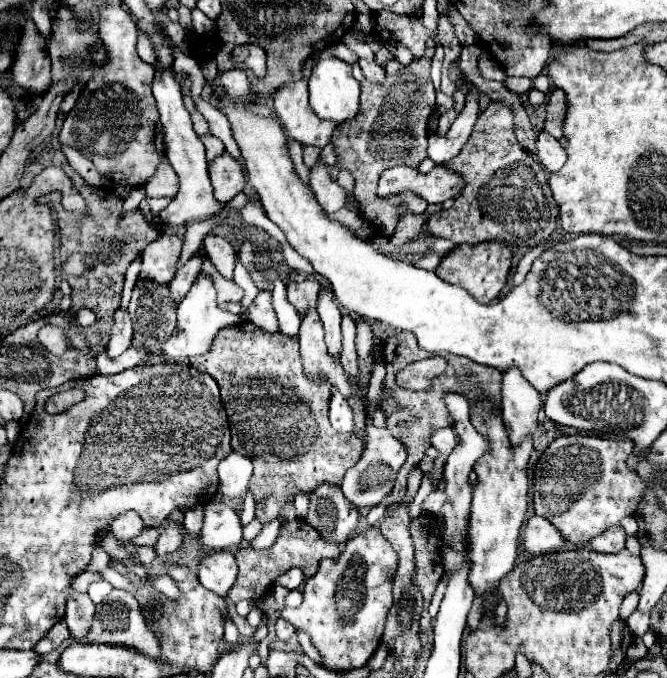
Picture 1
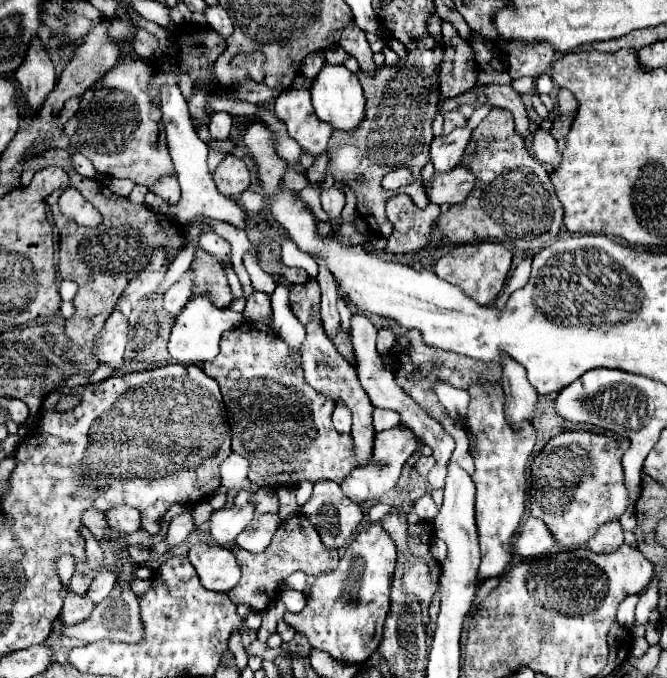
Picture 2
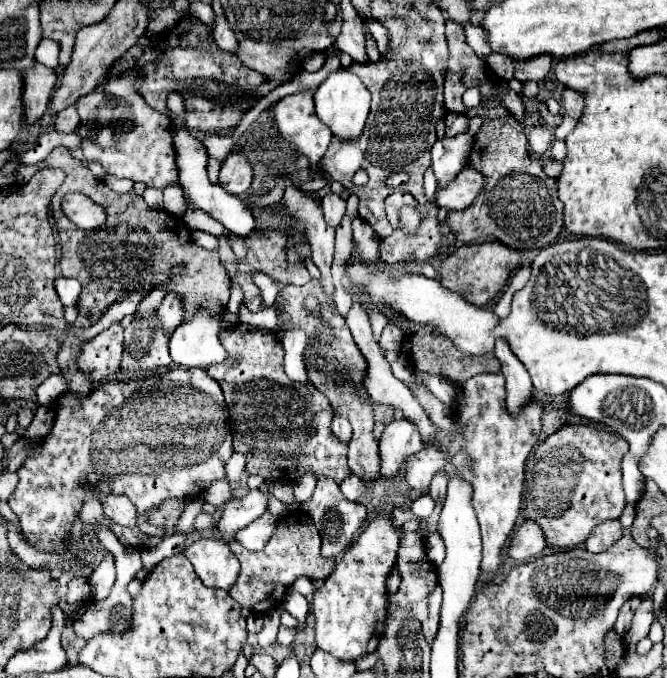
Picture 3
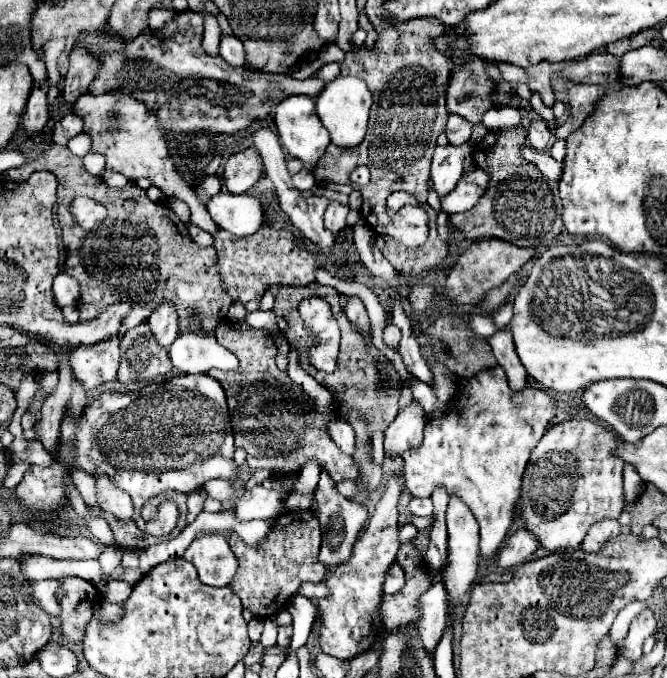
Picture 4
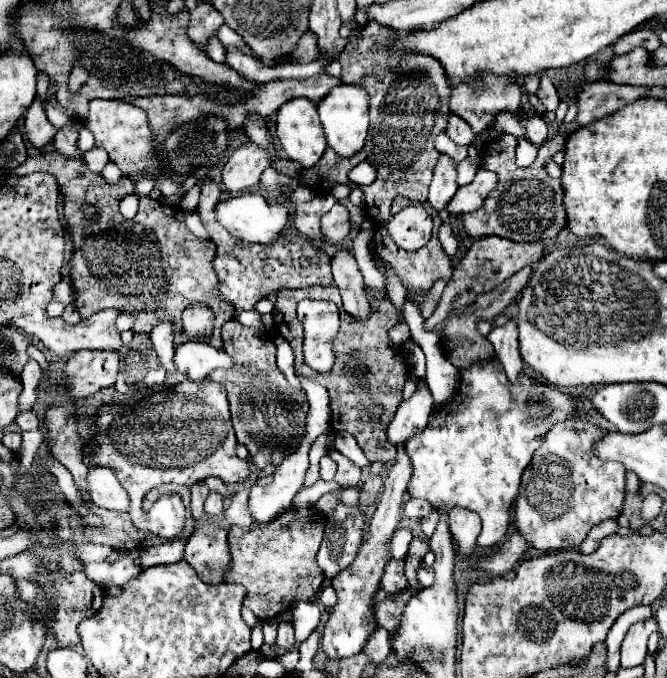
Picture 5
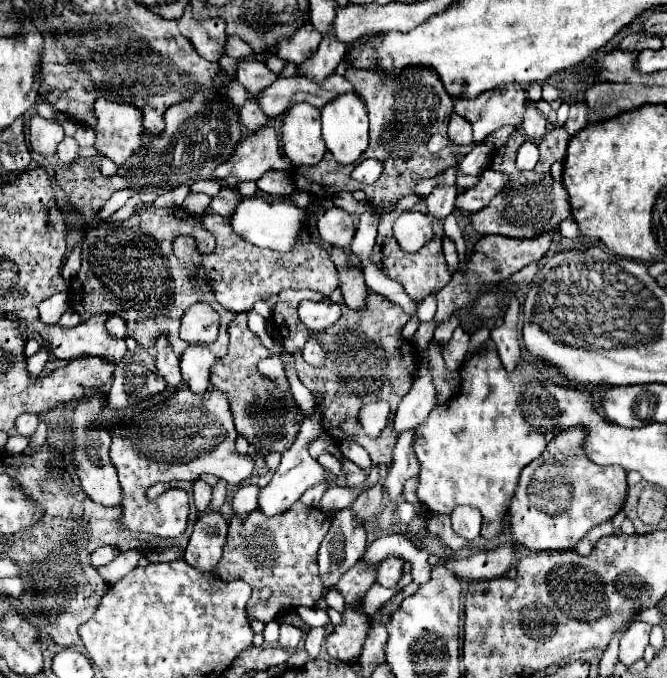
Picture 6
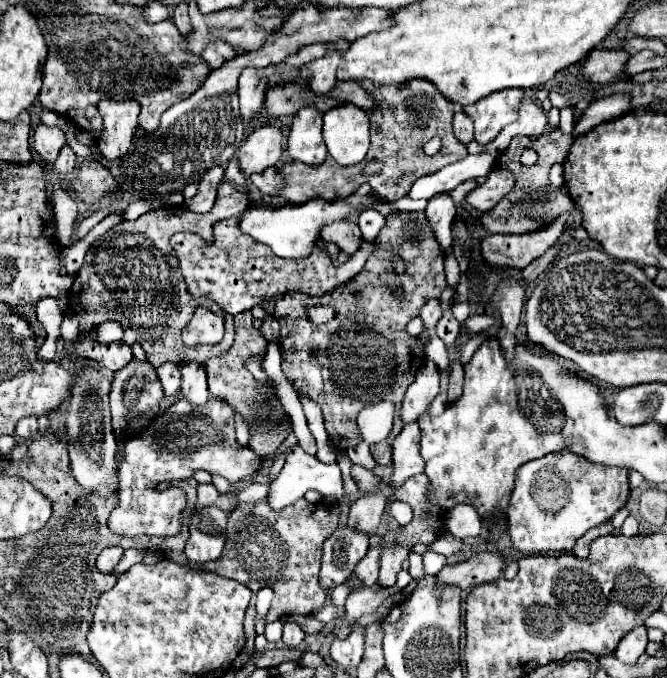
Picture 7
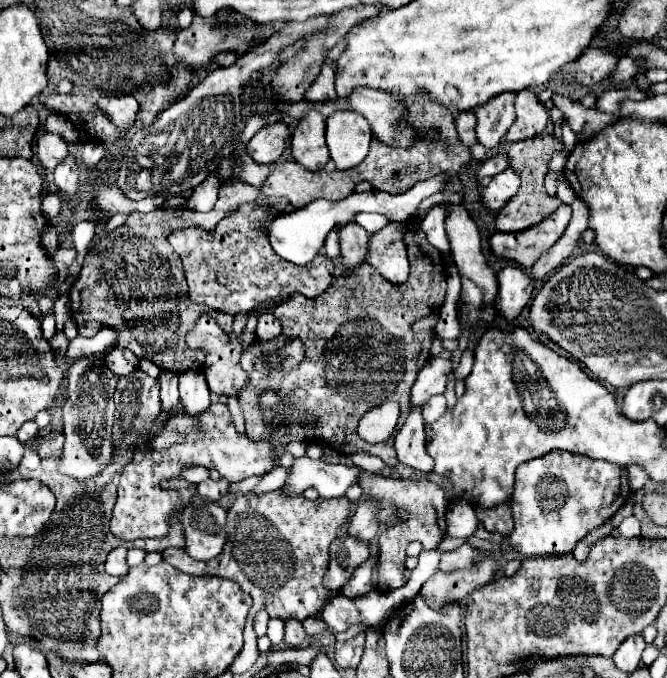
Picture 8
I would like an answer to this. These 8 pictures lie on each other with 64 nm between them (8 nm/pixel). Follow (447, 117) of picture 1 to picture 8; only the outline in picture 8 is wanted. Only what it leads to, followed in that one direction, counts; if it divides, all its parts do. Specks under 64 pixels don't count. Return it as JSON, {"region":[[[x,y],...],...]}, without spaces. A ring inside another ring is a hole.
{"region":[[[468,110],[468,112],[460,112],[460,114],[456,116],[456,132],[458,132],[460,142],[464,142],[466,146],[476,144],[474,126],[476,126],[476,116],[474,116],[474,112]]]}

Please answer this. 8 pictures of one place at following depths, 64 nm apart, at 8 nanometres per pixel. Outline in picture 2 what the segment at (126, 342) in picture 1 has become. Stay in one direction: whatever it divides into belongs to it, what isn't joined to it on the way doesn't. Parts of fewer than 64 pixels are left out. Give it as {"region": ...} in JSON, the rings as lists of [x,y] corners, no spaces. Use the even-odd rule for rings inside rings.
{"region":[[[114,310],[96,342],[94,354],[98,356],[100,362],[120,368],[126,342],[128,342],[128,318],[120,310]]]}

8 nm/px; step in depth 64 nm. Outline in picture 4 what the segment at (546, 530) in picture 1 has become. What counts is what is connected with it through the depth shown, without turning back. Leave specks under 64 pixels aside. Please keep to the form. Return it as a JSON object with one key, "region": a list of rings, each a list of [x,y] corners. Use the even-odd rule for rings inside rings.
{"region":[[[518,528],[508,542],[504,544],[504,548],[498,552],[498,564],[502,568],[510,568],[516,564],[522,564],[526,560],[530,560],[530,556],[540,548],[536,534],[528,528]]]}

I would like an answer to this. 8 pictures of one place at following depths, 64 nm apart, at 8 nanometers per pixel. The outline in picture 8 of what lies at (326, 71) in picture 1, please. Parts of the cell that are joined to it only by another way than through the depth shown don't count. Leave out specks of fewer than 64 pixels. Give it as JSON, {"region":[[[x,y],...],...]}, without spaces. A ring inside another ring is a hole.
{"region":[[[340,110],[326,118],[326,144],[336,168],[348,170],[360,164],[372,140],[368,120],[354,110]]]}

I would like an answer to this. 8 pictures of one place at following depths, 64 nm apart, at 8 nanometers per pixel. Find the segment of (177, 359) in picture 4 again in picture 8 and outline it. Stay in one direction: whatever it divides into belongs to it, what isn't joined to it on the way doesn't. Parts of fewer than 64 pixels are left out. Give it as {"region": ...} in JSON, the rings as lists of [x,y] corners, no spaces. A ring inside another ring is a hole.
{"region":[[[202,370],[180,372],[180,404],[190,414],[200,414],[210,406],[210,390]]]}

